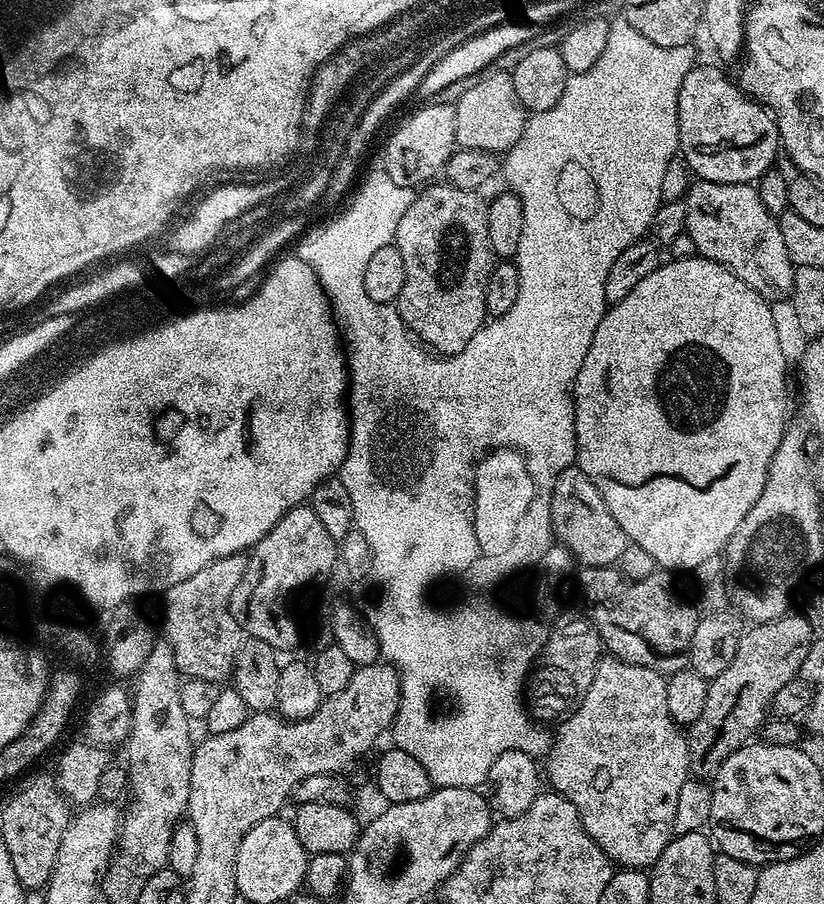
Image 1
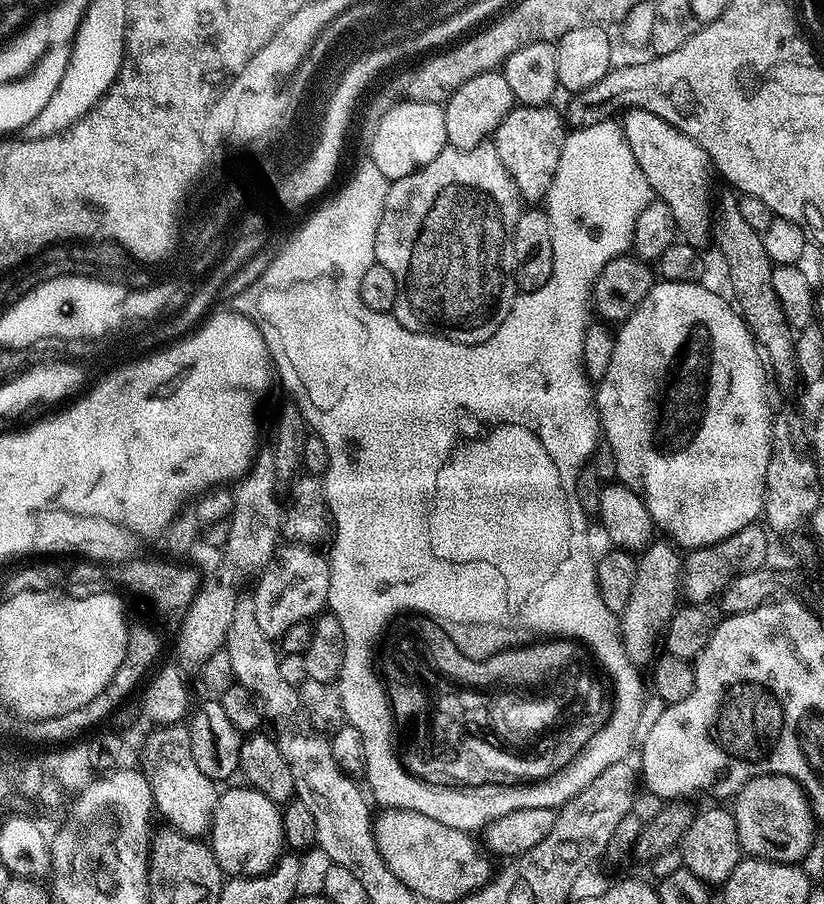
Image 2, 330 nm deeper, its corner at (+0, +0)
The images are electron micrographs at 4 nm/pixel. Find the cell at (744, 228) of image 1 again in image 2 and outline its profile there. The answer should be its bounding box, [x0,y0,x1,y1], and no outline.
[622,108,714,250]

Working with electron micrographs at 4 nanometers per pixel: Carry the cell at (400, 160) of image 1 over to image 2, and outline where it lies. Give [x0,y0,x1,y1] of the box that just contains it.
[370,102,448,182]

